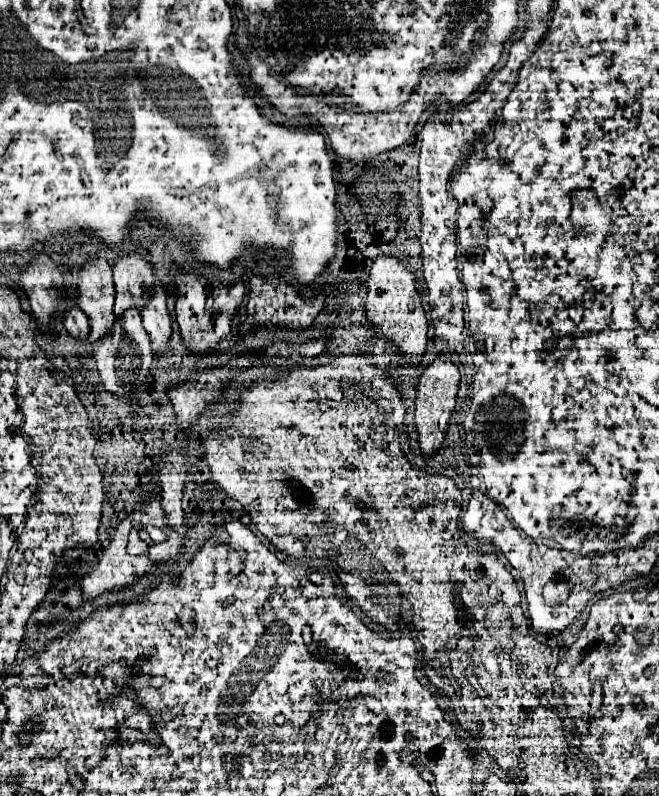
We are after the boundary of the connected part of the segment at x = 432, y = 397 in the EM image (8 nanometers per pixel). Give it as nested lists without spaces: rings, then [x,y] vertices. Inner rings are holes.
[[[437,355],[437,359],[423,369],[415,399],[415,427],[419,433],[419,447],[425,457],[433,457],[443,445],[449,417],[455,409],[457,391],[459,391],[459,369],[449,361],[447,355]]]

